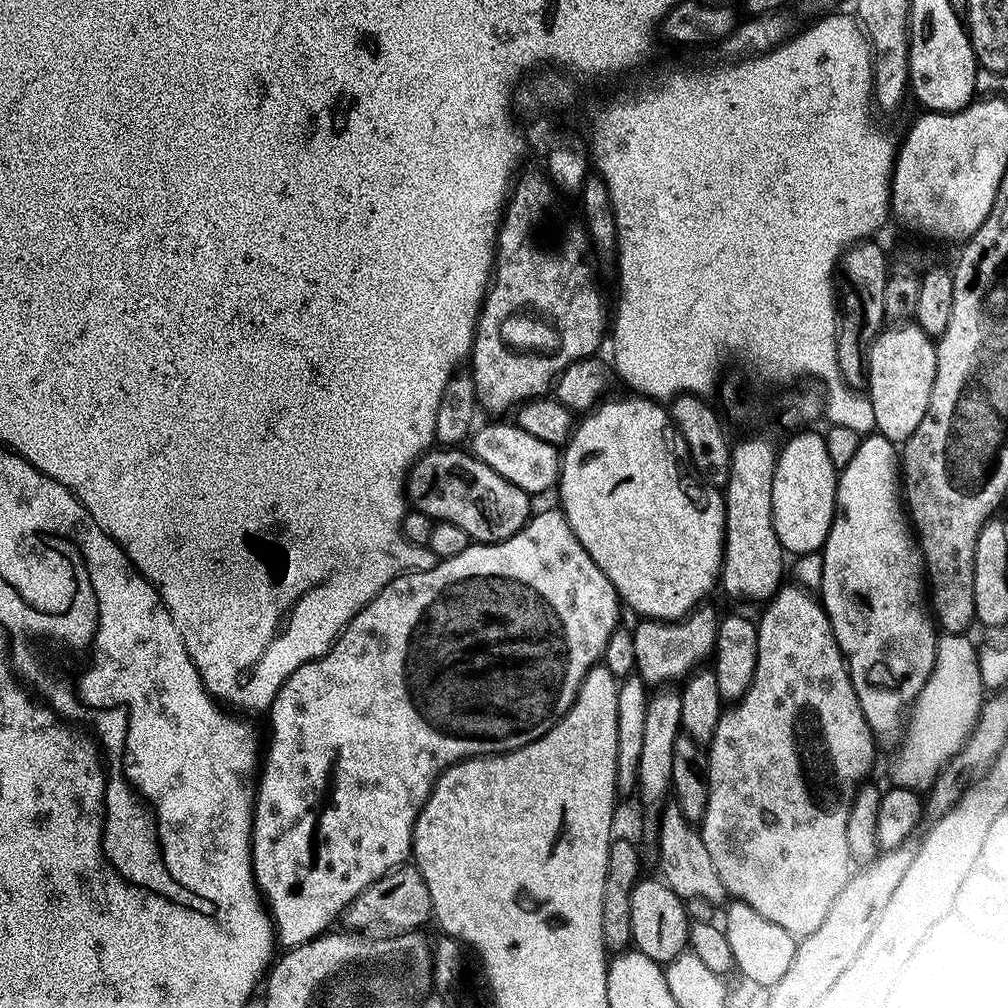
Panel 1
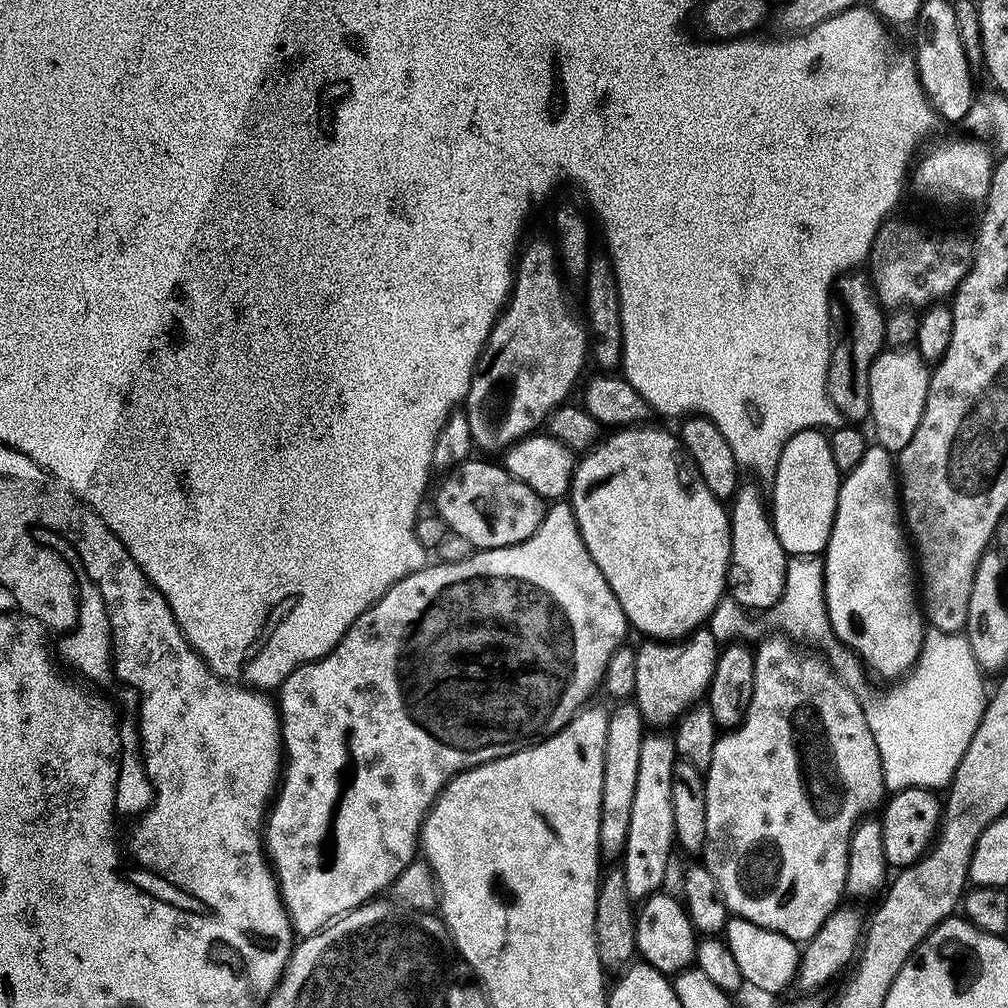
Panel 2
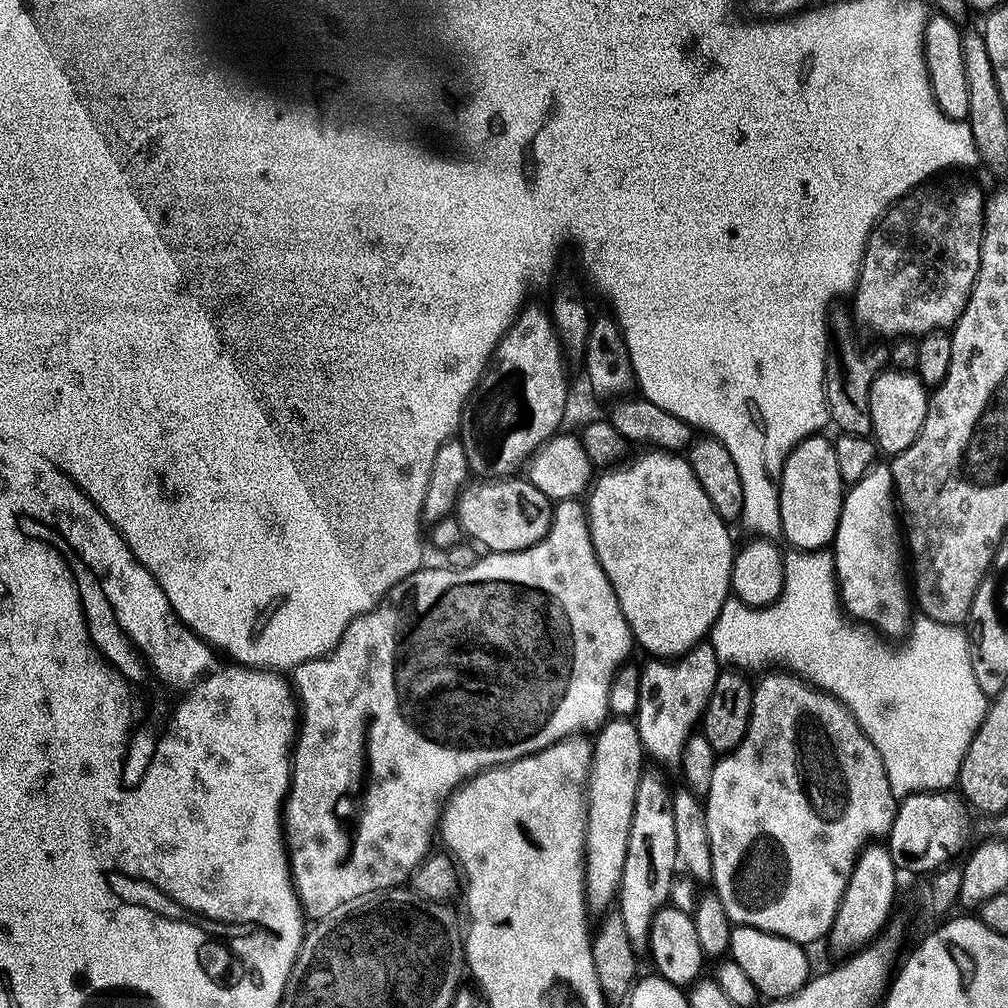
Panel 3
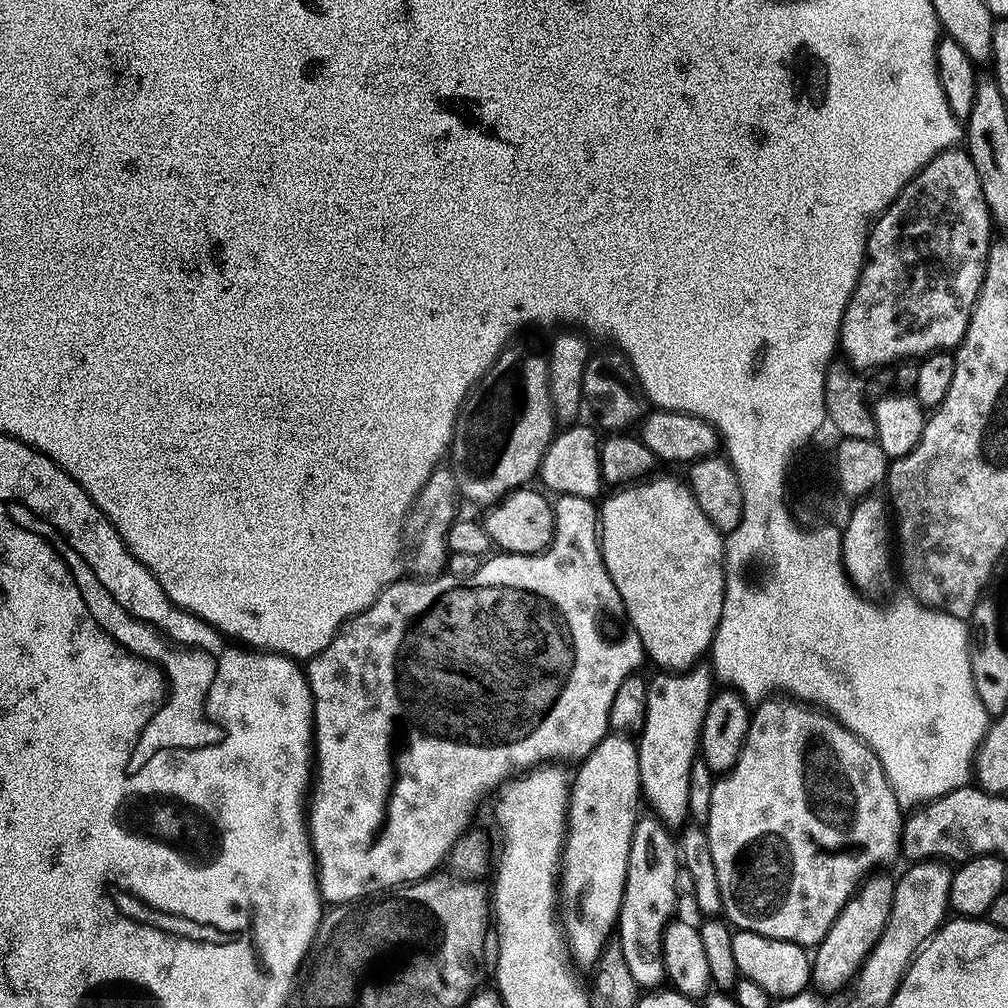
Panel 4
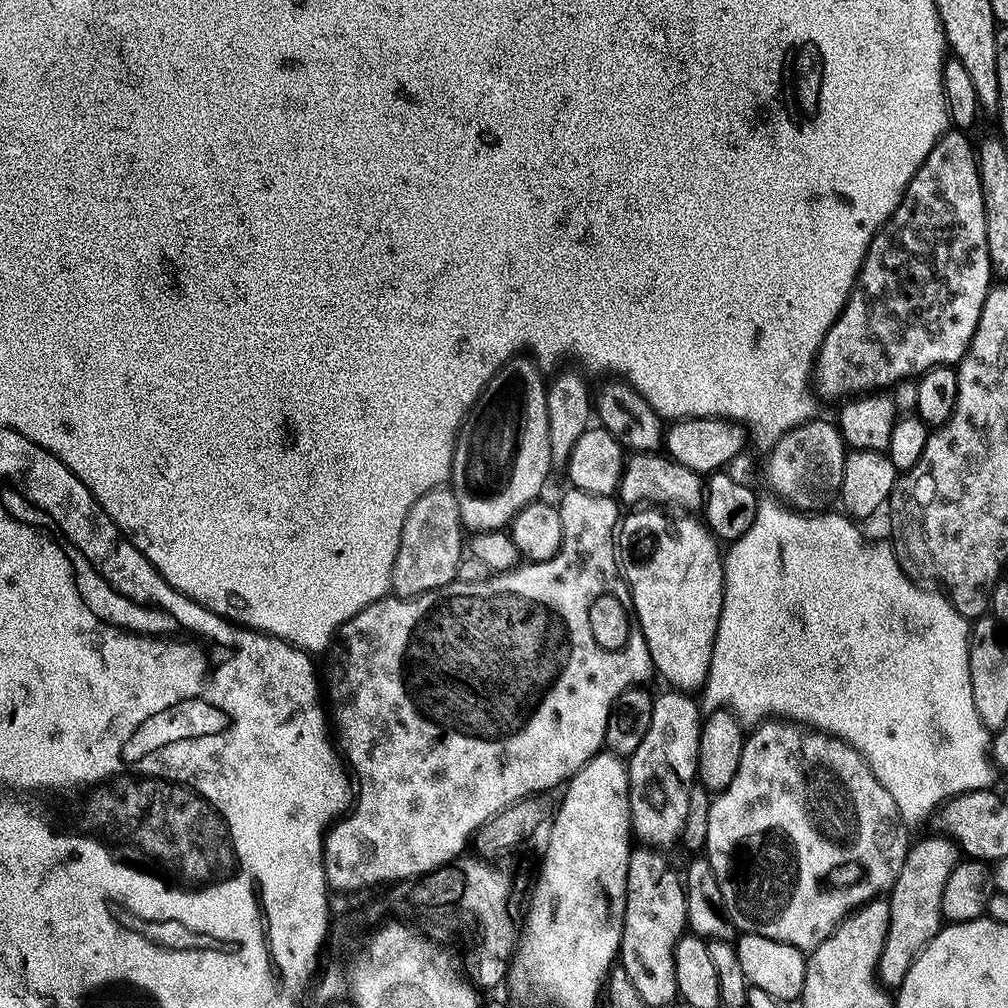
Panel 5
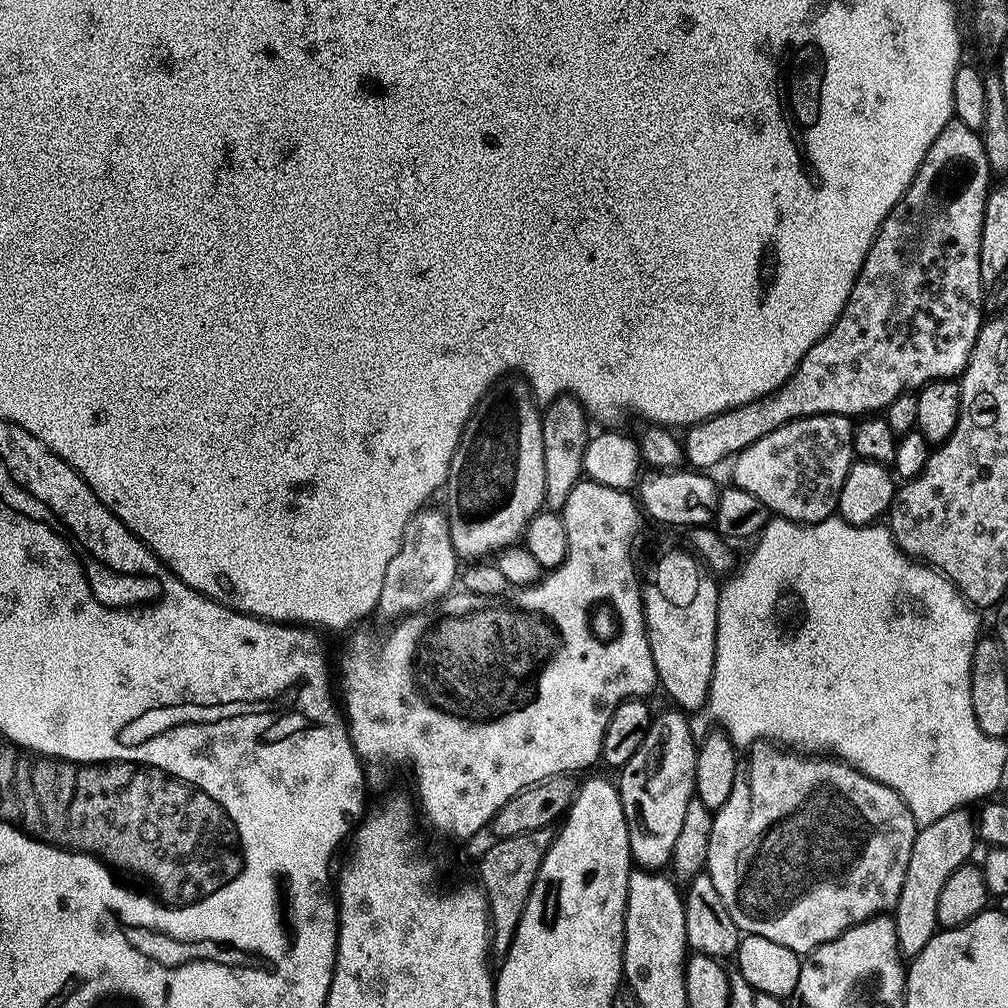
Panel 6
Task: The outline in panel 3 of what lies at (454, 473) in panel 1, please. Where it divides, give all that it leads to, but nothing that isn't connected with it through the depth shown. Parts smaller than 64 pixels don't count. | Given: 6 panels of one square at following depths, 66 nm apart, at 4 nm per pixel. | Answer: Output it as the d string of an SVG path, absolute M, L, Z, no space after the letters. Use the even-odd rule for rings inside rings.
M510 477L475 479L462 488L456 501L456 517L461 531L487 551L528 549L549 532L552 524L554 506L551 500L529 479Z

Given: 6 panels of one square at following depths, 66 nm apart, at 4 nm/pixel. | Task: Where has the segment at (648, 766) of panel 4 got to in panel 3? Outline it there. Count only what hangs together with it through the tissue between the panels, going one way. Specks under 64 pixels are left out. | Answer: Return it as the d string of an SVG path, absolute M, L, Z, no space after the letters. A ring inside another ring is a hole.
M701 642L675 658L652 658L648 665L640 668L640 701L634 717L634 723L640 740L644 744L645 753L652 756L660 764L679 765L680 755L691 738L694 729L701 723L706 706L710 702L710 694L714 690L714 682L718 682L718 674L722 671L722 662L716 656L711 643Z

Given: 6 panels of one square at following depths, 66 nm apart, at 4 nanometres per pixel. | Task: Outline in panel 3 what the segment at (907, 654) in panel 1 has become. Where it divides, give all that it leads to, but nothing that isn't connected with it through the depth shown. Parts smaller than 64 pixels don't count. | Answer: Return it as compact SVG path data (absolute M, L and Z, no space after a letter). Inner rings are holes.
M881 462L873 463L872 467L868 469L868 473L864 475L861 480L856 481L845 491L844 505L840 508L840 521L836 527L836 539L834 541L834 571L838 581L838 591L842 601L842 607L853 621L863 622L876 629L877 632L883 634L885 637L891 636L903 637L909 631L910 623L908 624L908 600L910 604L910 592L904 589L904 572L900 569L900 552L902 556L902 528L898 523L898 505L894 499L894 489L892 487L892 470L887 463Z

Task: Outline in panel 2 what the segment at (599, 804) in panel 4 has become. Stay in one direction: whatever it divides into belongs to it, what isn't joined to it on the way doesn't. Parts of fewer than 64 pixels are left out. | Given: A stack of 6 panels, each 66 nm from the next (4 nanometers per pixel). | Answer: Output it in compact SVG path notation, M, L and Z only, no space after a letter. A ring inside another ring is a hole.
M620 702L608 714L606 758L602 782L602 814L600 815L600 850L605 857L619 857L624 850L630 826L630 806L634 802L634 786L638 786L638 754L646 735L646 725L635 702Z

